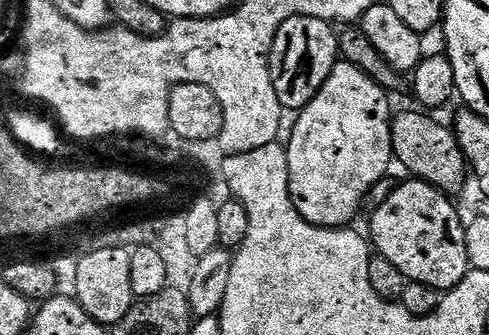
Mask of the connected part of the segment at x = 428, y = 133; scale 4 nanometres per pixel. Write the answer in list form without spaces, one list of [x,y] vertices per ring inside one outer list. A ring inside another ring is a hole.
[[[405,111],[402,115],[394,114],[393,125],[393,153],[396,162],[402,163],[410,172],[410,176],[422,179],[438,191],[454,193],[465,183],[467,175],[467,162],[464,152],[457,143],[456,134],[449,131],[441,123],[432,119],[432,114],[417,111]],[[425,114],[425,115],[420,115]]]

